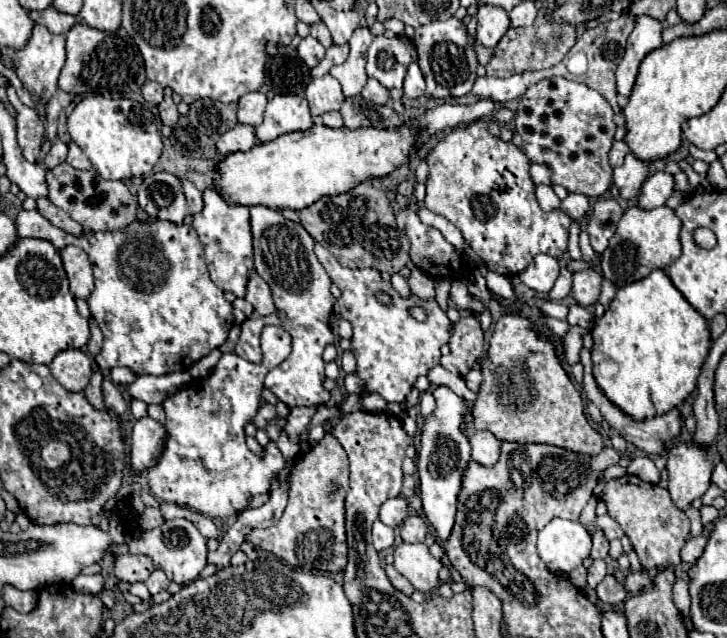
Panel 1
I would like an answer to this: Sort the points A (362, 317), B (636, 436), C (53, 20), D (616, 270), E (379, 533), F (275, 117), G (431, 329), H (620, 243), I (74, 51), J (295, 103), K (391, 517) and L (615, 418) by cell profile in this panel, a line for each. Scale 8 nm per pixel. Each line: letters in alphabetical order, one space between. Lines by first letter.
A G
B L
C
D H
E
F J
I
K

